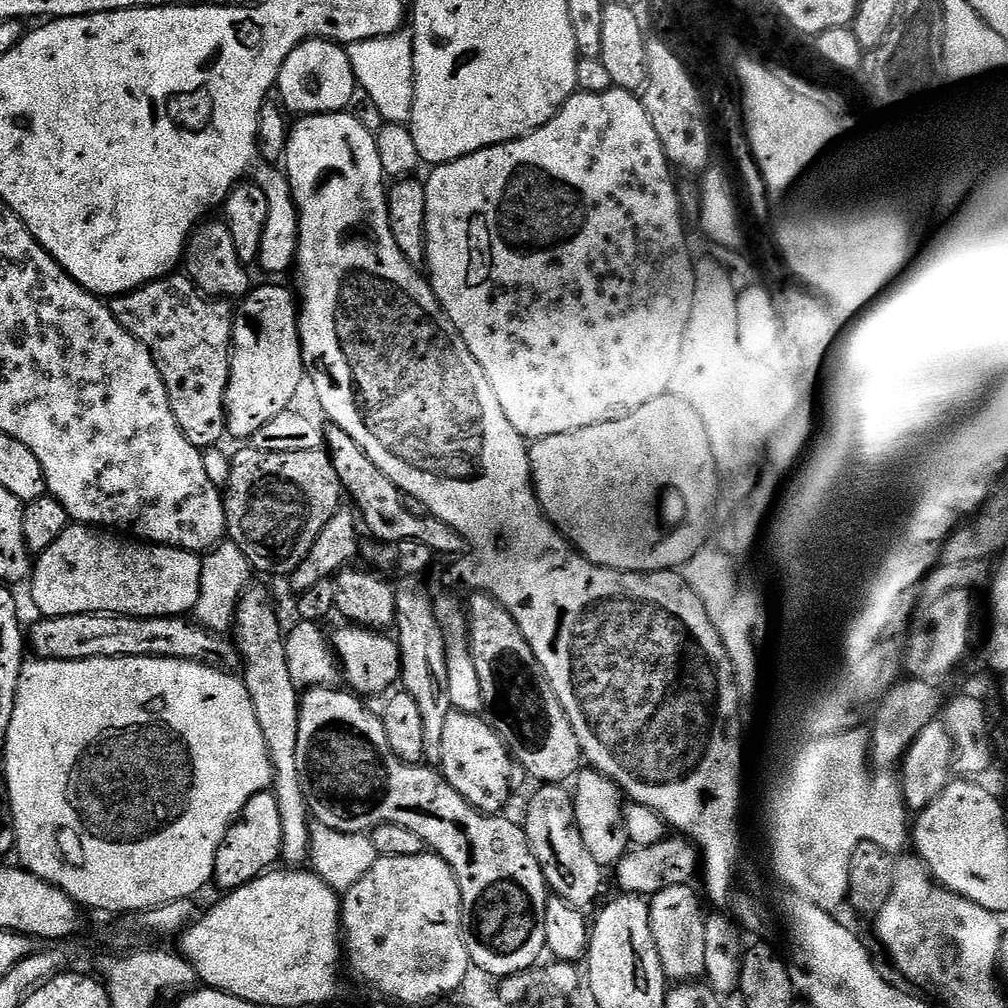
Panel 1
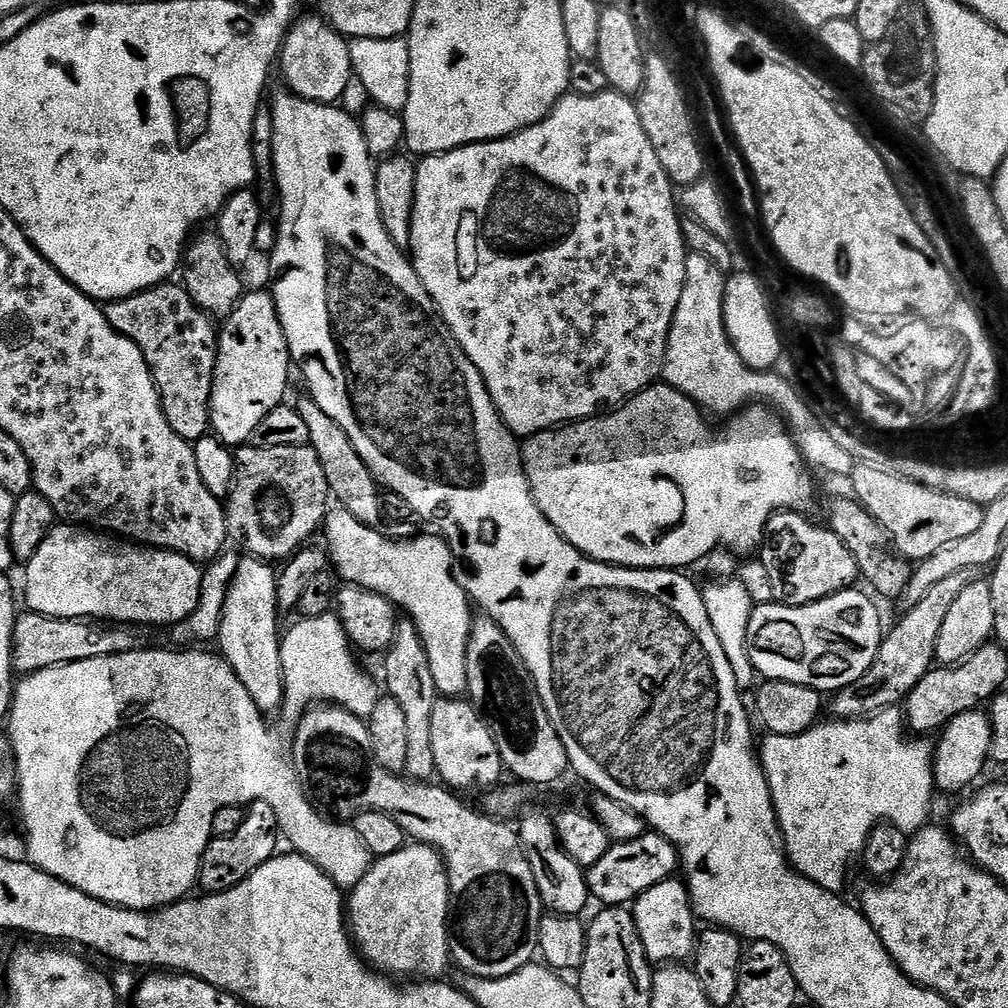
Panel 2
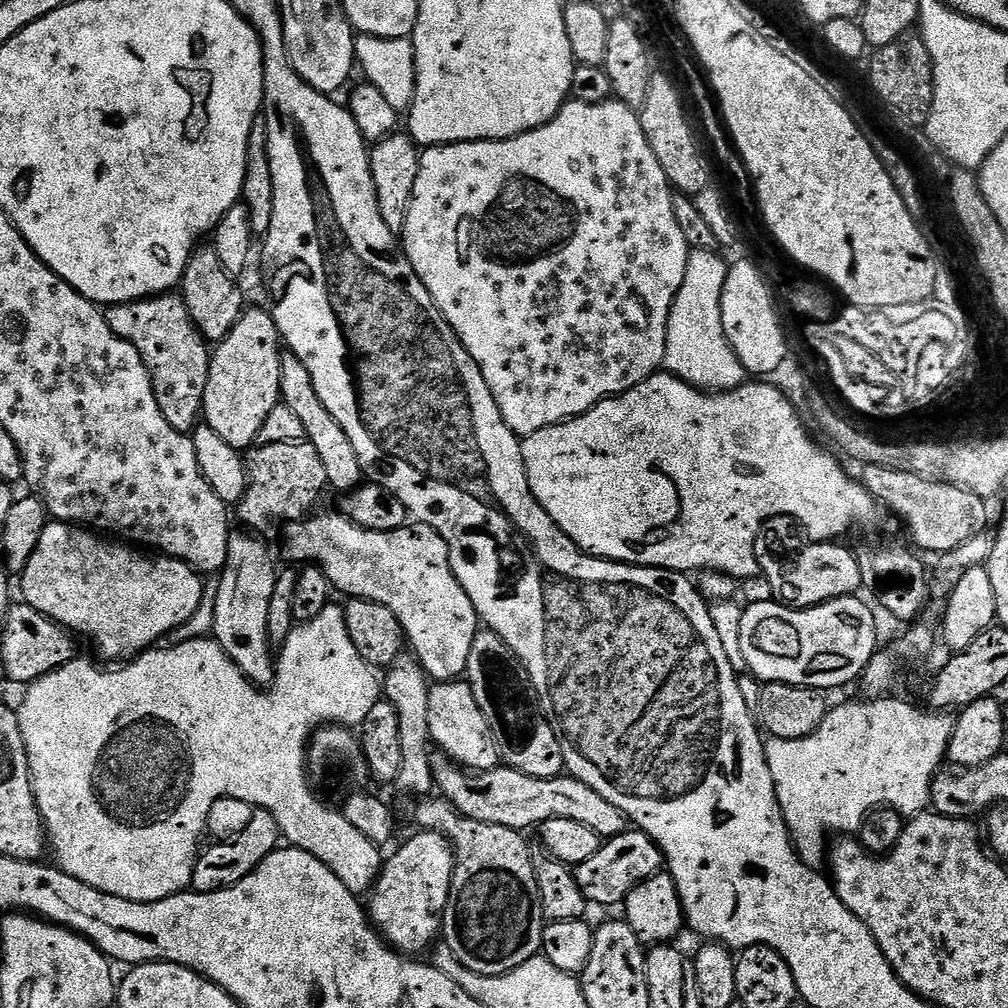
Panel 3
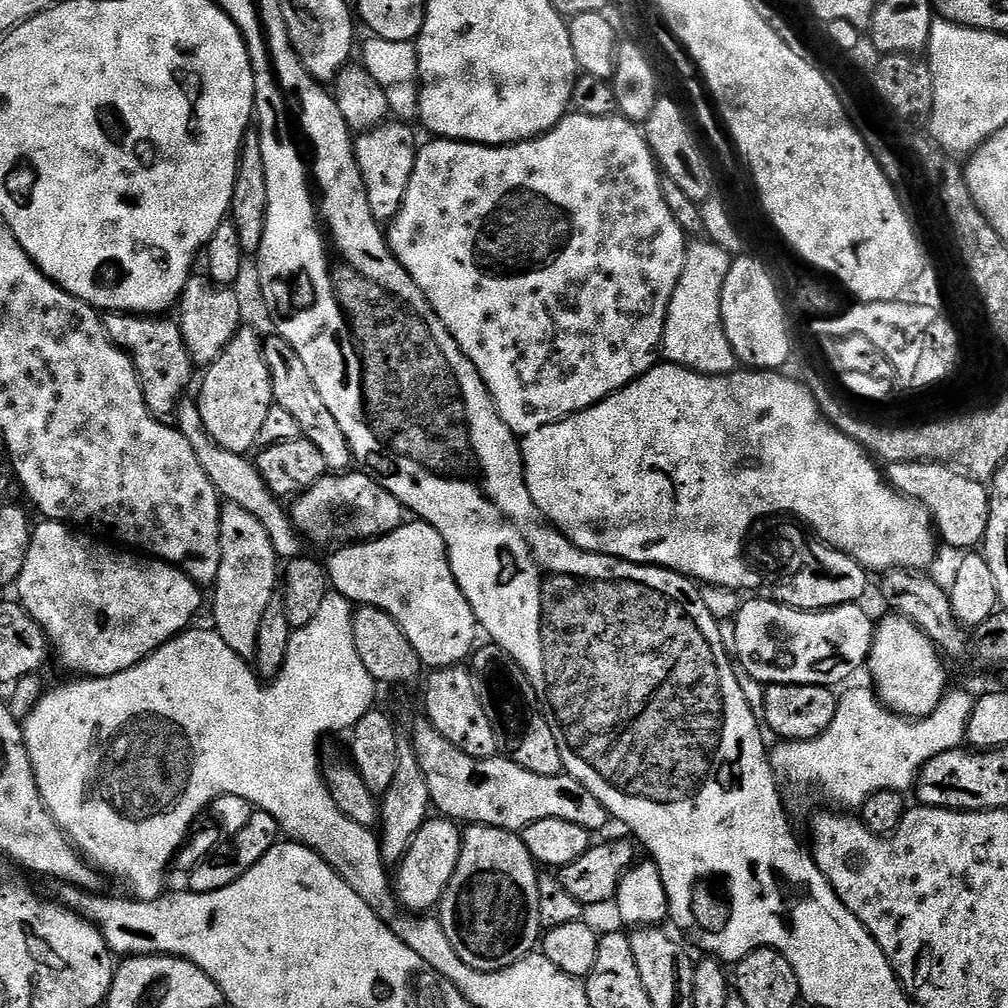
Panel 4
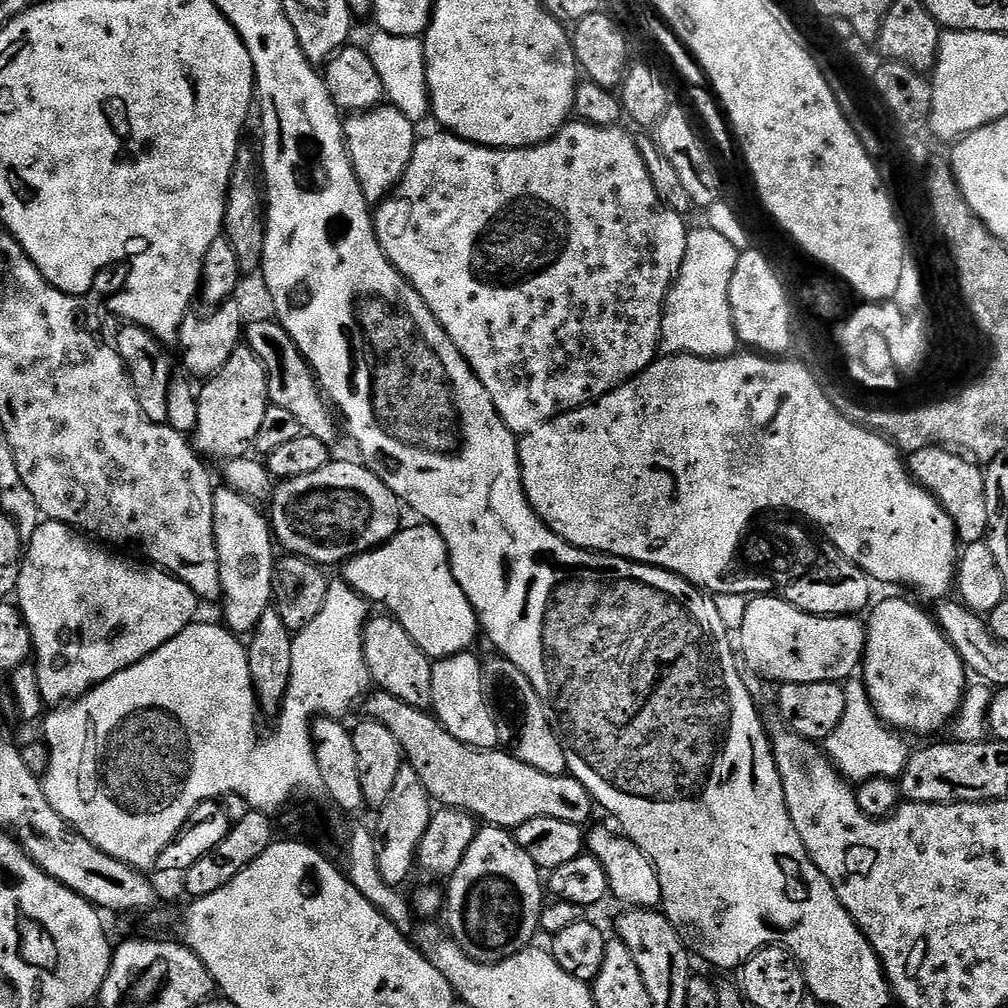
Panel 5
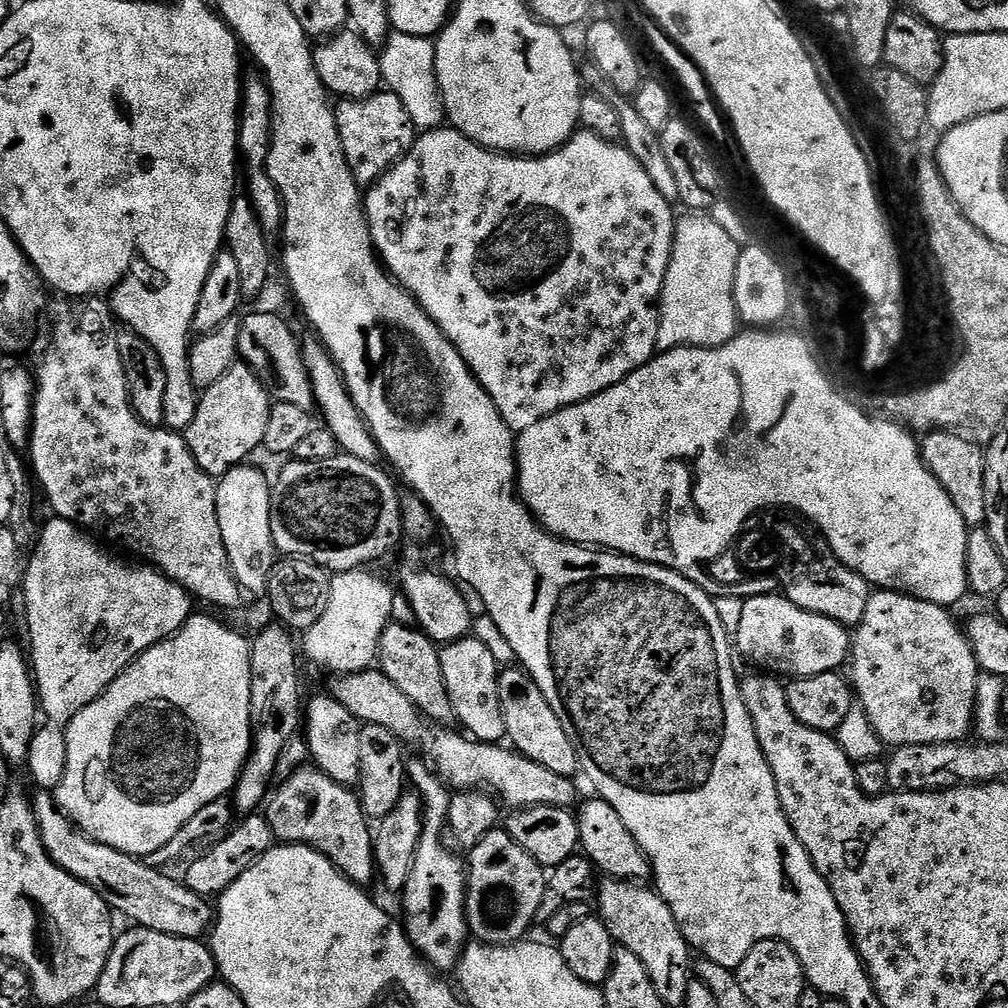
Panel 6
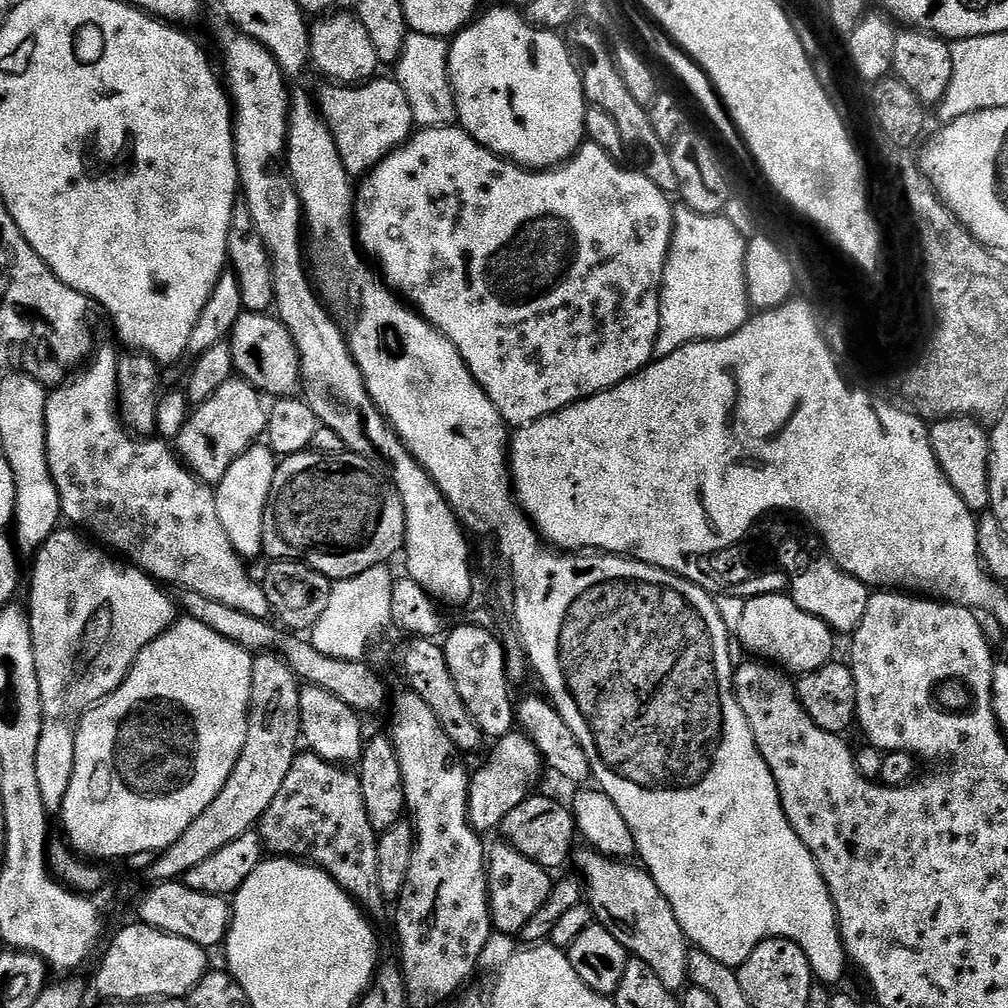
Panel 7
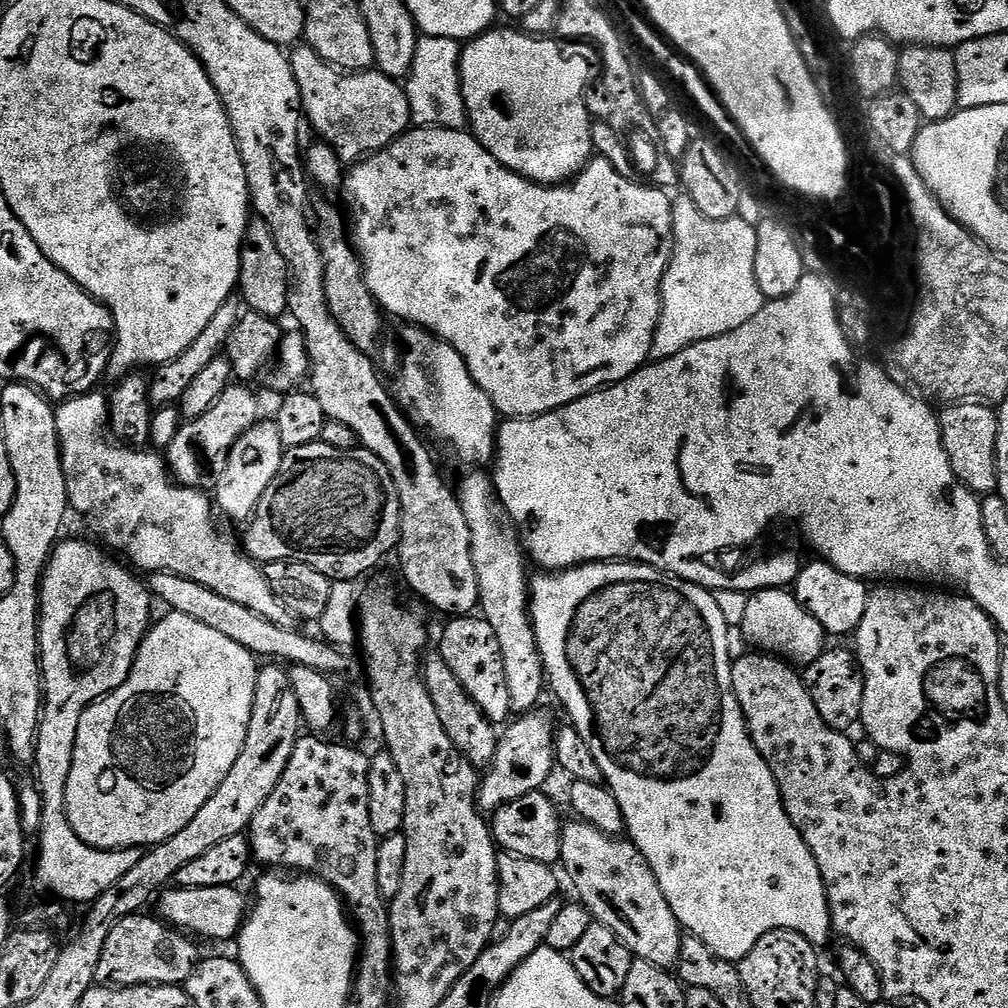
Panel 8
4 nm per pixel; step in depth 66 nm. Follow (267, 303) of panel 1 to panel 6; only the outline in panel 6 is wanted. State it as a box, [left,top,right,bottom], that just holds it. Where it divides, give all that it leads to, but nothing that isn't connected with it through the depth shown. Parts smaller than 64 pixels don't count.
[182,362,273,478]

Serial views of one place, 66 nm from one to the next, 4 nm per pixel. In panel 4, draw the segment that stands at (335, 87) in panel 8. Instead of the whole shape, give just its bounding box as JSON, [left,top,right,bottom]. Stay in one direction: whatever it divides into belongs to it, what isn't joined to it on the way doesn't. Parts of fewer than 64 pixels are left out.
[355,118,418,222]

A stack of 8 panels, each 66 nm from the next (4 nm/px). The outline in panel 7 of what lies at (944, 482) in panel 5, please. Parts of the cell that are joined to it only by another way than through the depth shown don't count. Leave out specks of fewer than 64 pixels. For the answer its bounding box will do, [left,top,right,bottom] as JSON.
[930,416,990,514]

